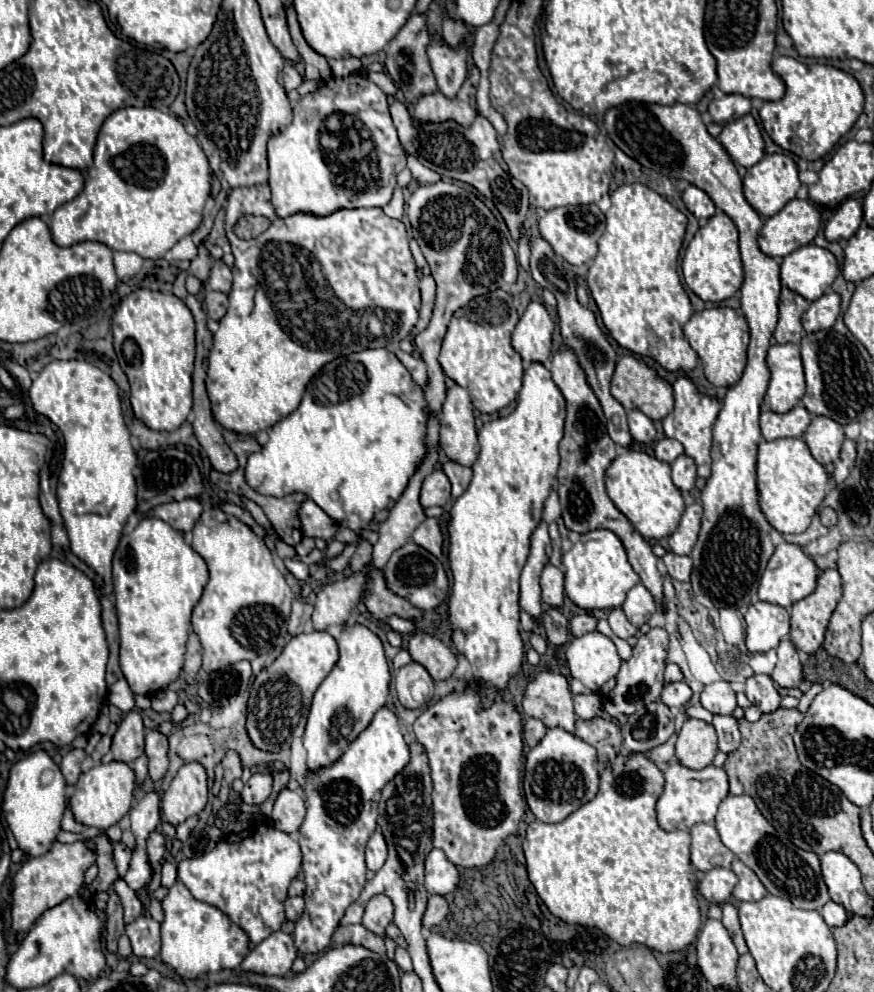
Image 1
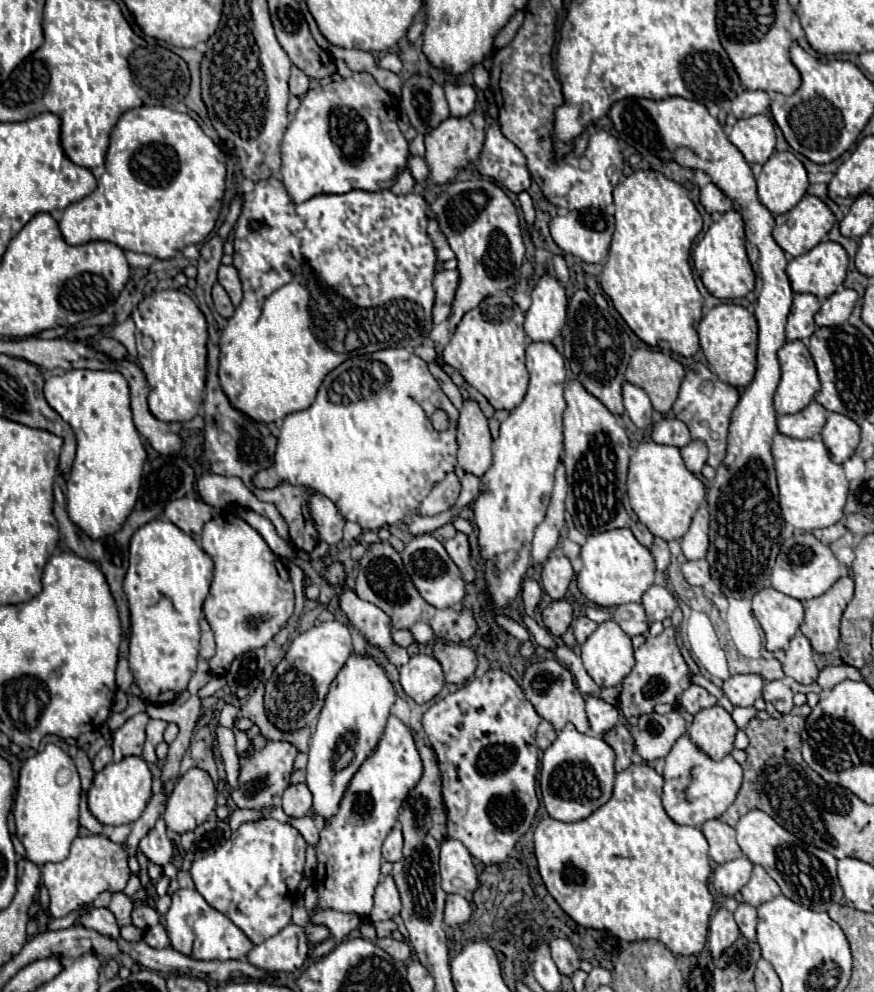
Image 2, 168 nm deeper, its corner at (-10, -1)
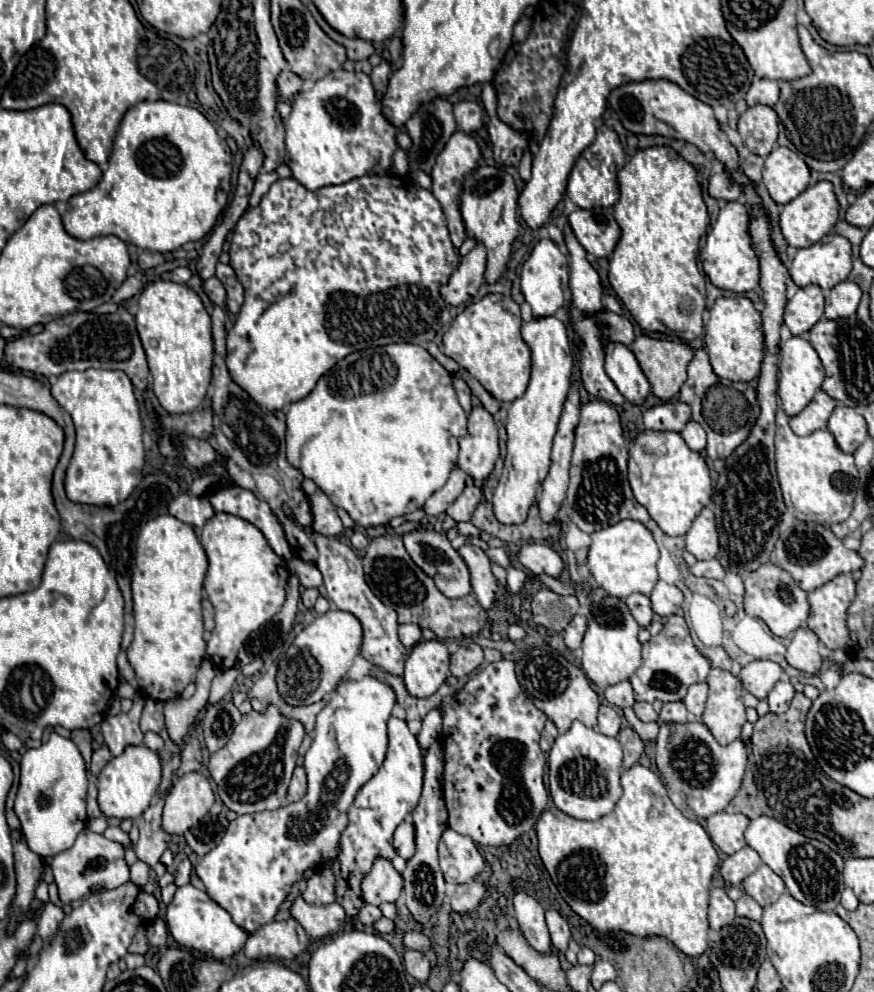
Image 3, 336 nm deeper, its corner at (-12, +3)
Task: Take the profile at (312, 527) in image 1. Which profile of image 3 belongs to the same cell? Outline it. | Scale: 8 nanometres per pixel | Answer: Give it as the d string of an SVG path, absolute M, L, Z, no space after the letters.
M316 490L308 500L312 510L312 528L324 536L340 536L344 532L344 526L328 496L322 490Z

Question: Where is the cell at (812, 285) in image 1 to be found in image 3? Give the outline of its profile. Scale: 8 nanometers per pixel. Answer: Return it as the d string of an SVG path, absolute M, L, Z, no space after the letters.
M826 234L820 242L800 248L792 260L790 276L798 286L818 284L824 290L844 282L852 270L850 242L840 234Z

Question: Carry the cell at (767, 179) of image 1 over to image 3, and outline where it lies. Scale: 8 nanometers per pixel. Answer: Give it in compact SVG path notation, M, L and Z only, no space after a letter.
M776 146L762 170L762 182L776 204L788 204L802 194L810 184L810 170L806 162L790 148Z

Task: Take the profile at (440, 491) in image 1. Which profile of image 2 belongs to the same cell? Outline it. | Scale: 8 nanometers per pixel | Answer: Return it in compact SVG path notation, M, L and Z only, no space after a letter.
M450 472L442 482L438 482L430 494L422 500L420 506L420 514L424 516L434 516L440 512L446 512L450 508L454 508L454 502L460 494L460 480L454 472Z

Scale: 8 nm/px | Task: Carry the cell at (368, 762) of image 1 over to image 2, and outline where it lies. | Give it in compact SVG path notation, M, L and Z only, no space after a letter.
M396 716L388 718L386 730L376 750L364 760L350 780L338 812L326 820L316 844L316 910L356 912L366 918L372 910L374 890L380 878L380 846L396 824L400 804L422 776L422 760L418 756L410 728Z

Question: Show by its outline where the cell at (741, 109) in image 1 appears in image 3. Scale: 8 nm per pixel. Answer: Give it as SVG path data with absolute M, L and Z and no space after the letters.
M756 78L750 86L750 90L746 92L746 102L748 102L748 106L756 106L756 104L774 106L778 102L778 96L780 96L780 88L778 88L776 80Z

